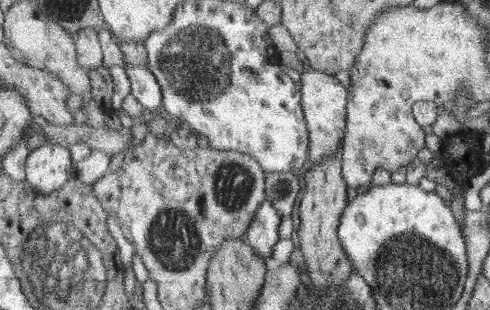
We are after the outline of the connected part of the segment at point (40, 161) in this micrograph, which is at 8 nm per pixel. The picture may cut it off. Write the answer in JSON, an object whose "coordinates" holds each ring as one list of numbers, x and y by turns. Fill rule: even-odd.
{"coordinates":[[44,144,29,153,26,180,35,191,54,194,75,181,75,166,70,148]]}

